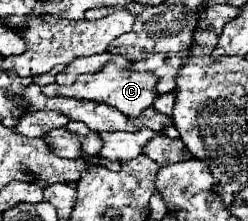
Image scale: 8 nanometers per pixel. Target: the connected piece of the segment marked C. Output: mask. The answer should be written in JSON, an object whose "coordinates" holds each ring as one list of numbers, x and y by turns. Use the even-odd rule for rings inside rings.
{"coordinates":[[113,55,111,61,97,73,85,73,79,75,77,81,71,86,61,86,57,83,45,85,41,91,45,95,63,95,63,97,77,97,77,99,87,99,87,101,97,101,97,103,107,103,111,107,117,107,125,115,141,115,147,107,153,105,161,93,157,93,157,77,151,71,133,71,131,61,127,61,123,55]]}

